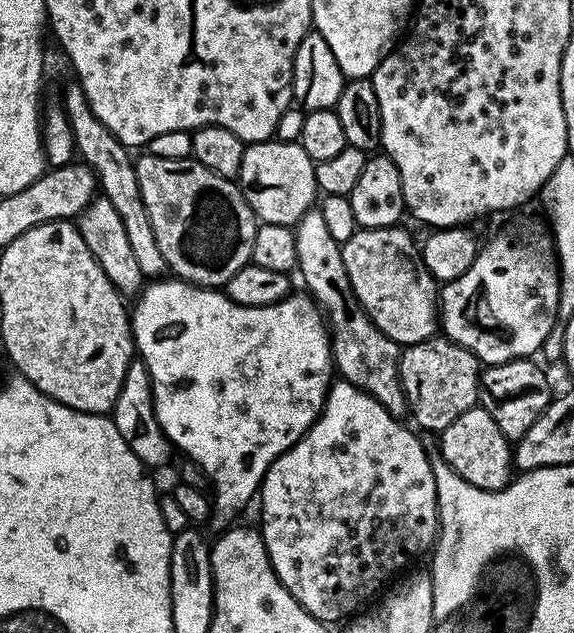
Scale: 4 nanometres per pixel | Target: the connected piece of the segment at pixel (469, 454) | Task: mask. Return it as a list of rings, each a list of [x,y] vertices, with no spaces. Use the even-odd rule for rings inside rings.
[[[477,405],[462,413],[462,417],[454,421],[454,425],[439,432],[438,439],[440,439],[439,458],[449,463],[454,473],[458,473],[458,477],[470,481],[470,485],[478,485],[478,489],[483,491],[500,491],[512,482],[513,444],[503,435],[494,417],[484,407]]]

